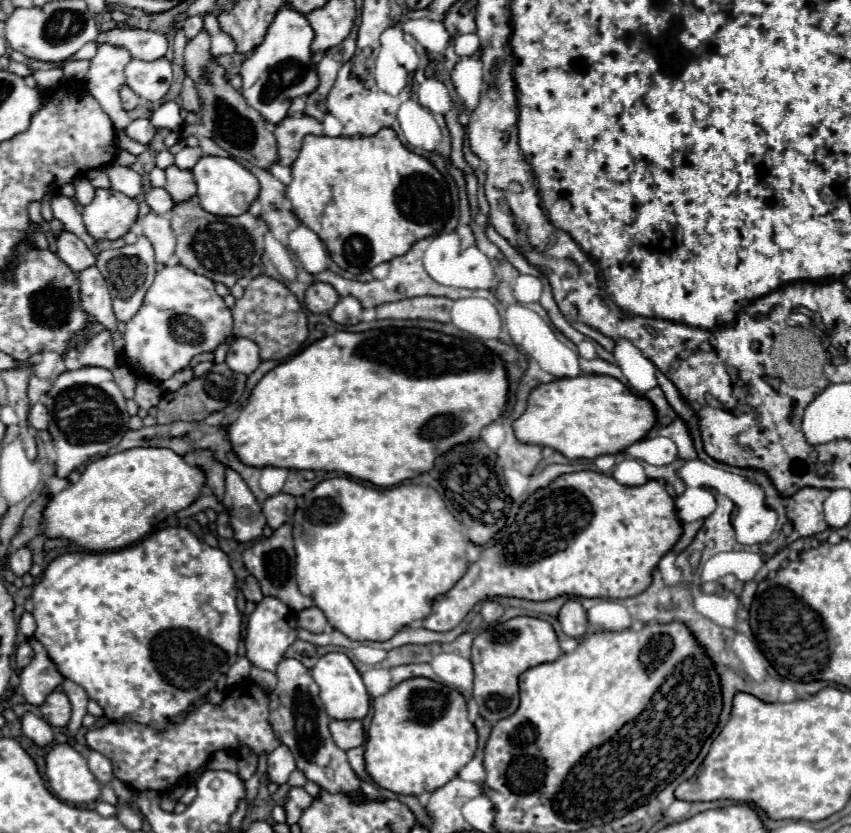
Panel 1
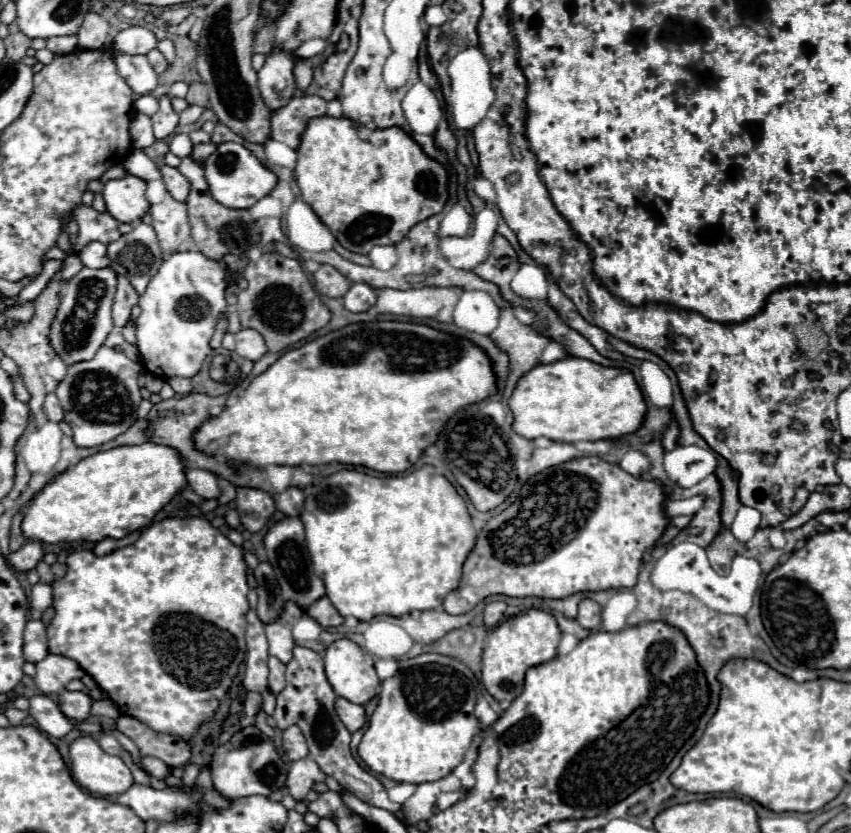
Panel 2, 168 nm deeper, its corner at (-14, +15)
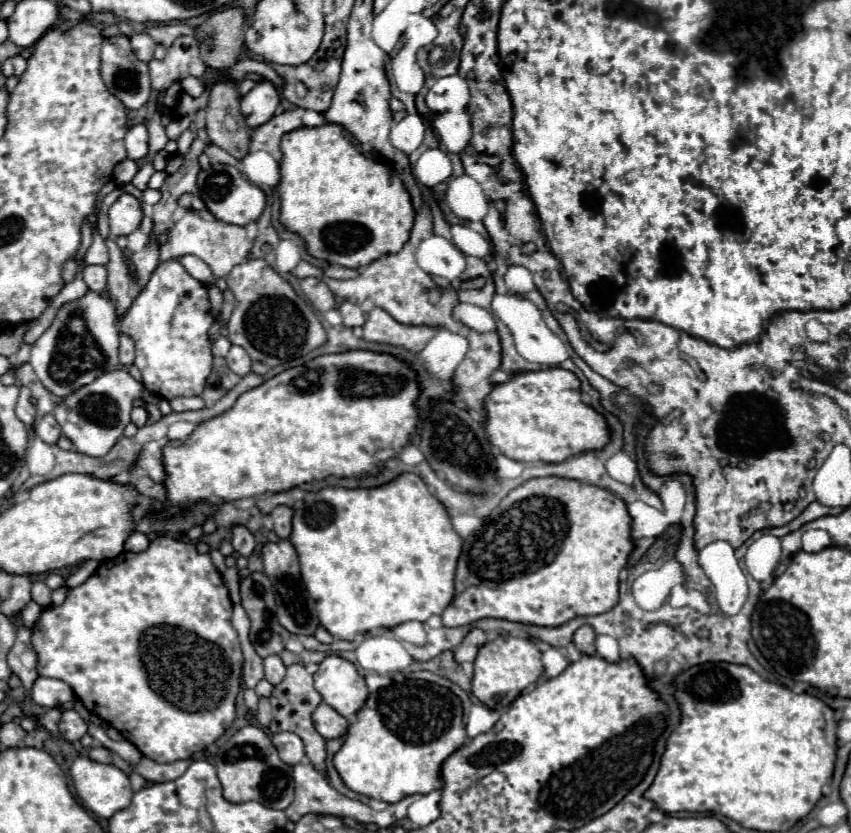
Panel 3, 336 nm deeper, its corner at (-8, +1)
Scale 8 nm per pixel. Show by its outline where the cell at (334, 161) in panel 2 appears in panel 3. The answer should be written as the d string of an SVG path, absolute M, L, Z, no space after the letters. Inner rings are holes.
M326 123L322 127L300 127L296 131L290 131L284 135L282 139L282 145L280 145L284 157L280 161L280 173L282 173L282 179L280 179L280 185L278 185L278 191L280 191L280 221L294 233L298 233L306 245L308 245L308 253L316 259L324 259L328 263L336 263L336 265L342 265L342 267L352 267L352 269L358 269L362 265L368 265L372 261L376 261L380 255L388 255L388 253L396 253L400 251L400 247L404 247L404 243L408 241L408 235L412 231L412 225L414 225L414 217L416 217L416 209L412 207L412 197L408 193L408 189L404 187L402 179L400 179L400 173L394 169L394 165L390 165L388 161L380 161L380 159L374 159L374 157L366 157L362 155L350 141L348 133L340 127L340 125L332 125L332 123Z

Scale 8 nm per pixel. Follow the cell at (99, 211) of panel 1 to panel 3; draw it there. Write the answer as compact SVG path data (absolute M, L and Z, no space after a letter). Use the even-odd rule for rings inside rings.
M122 193L108 209L108 221L110 221L110 233L112 235L130 235L140 227L144 213L140 207L140 201L128 193Z

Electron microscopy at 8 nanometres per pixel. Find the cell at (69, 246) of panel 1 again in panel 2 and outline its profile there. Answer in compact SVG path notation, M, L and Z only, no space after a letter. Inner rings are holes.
M88 243L86 249L80 253L80 261L90 267L90 269L104 269L110 265L108 257L106 257L106 245L104 243Z

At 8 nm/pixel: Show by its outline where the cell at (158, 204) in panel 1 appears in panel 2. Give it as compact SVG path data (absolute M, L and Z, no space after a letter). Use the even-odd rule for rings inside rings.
M162 165L162 179L166 183L168 193L176 199L176 201L186 201L188 193L190 193L190 183L186 177L182 177L182 173L178 173L178 169L170 167L170 165Z

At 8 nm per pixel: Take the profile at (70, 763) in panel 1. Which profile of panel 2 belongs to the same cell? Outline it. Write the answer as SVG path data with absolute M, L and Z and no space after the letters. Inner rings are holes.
M78 737L70 745L72 777L92 795L112 797L134 785L134 777L120 757L100 749L96 739Z

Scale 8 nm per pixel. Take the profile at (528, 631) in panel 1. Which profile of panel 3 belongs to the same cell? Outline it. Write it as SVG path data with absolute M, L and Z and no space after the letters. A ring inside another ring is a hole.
M506 635L494 641L488 641L480 647L478 657L474 661L474 677L472 677L472 693L490 709L504 711L510 703L542 673L542 653L534 645L532 639L522 635Z

